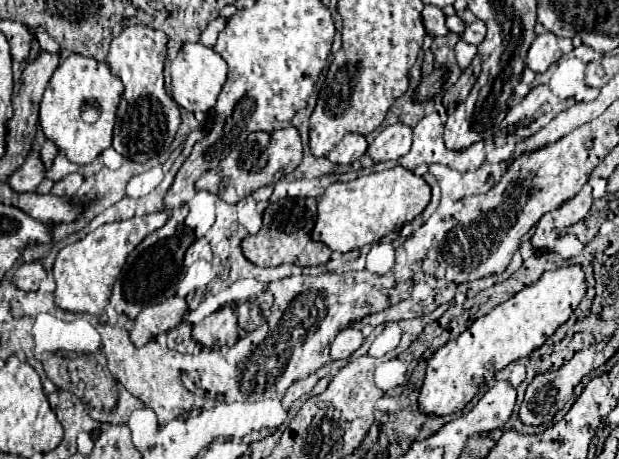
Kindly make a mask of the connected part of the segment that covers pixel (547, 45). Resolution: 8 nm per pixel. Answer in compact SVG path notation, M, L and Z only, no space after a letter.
M545 32L533 40L529 54L525 58L525 66L533 72L545 72L551 64L555 64L561 56L569 54L571 50L571 38L561 38L553 32Z

